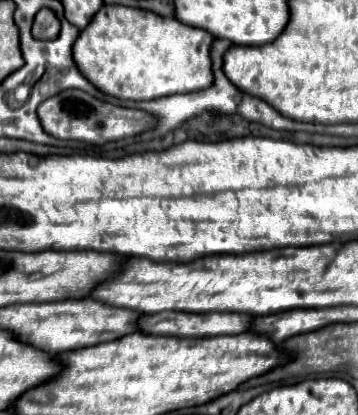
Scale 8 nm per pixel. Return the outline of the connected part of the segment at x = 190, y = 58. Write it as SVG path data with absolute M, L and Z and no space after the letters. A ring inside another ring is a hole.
M104 5L72 47L80 73L100 91L116 99L148 101L174 93L206 89L212 83L208 49L212 37L202 29L188 29L174 17L160 17L152 11Z

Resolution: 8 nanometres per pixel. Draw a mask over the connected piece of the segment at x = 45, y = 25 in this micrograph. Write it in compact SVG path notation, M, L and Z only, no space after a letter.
M42 9L34 19L32 35L36 39L54 39L54 37L58 37L58 31L60 31L58 17L50 9Z

